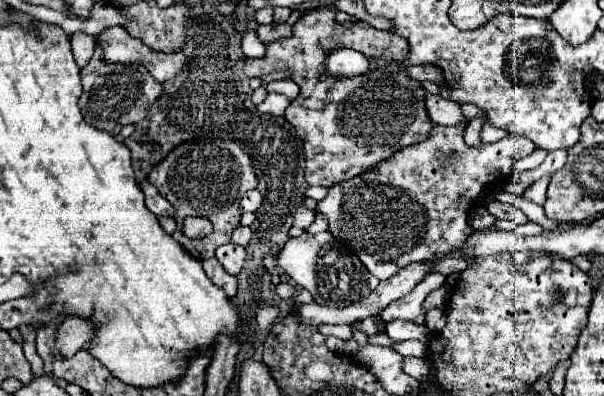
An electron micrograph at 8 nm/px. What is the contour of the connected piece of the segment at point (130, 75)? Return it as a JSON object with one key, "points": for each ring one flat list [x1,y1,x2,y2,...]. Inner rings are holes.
{"points":[[96,46,94,56,82,68,80,76,84,92,78,100,78,106,82,110,84,120,98,130,112,132,114,136,118,136,122,126,138,124,140,120,144,120,148,108,162,94,162,84,154,80,154,76,142,64,110,64,104,60,100,46]]}

